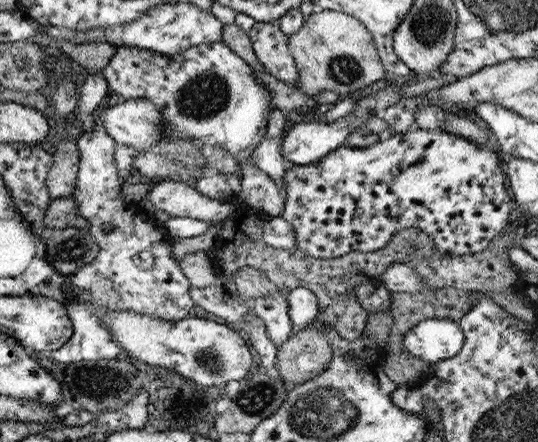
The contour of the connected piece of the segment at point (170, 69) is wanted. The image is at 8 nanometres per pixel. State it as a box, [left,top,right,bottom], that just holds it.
[103,41,285,218]

